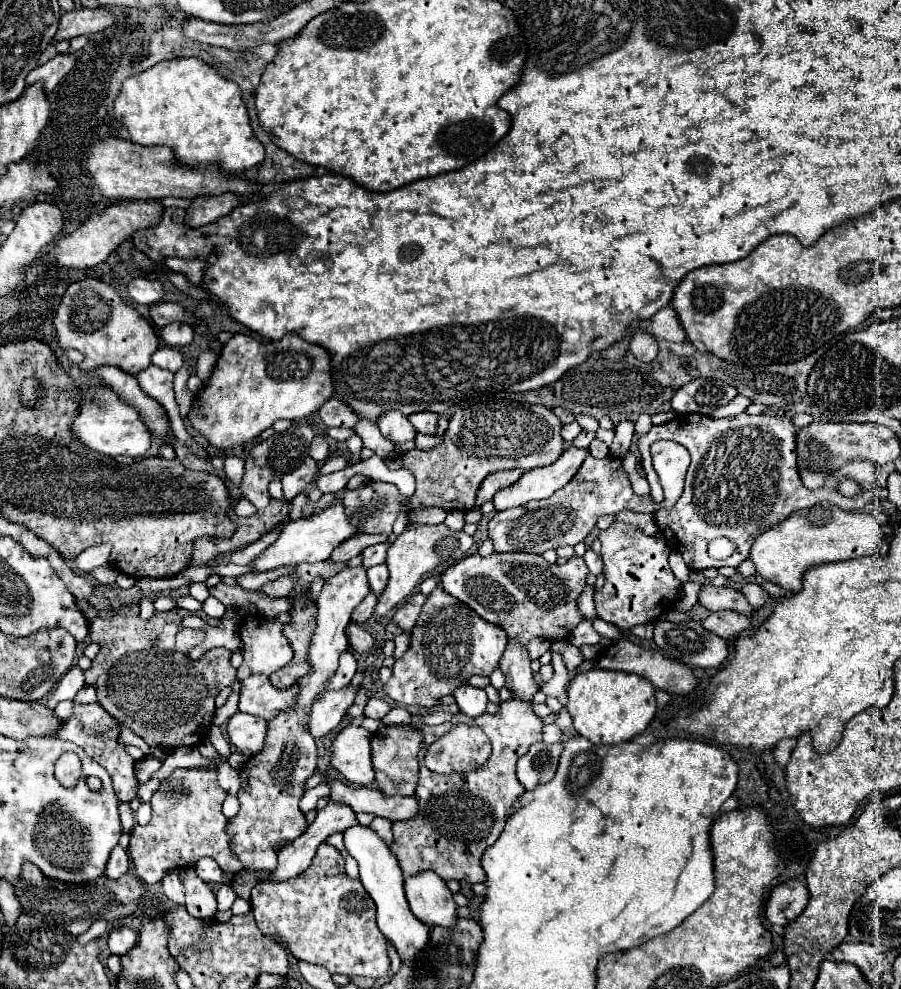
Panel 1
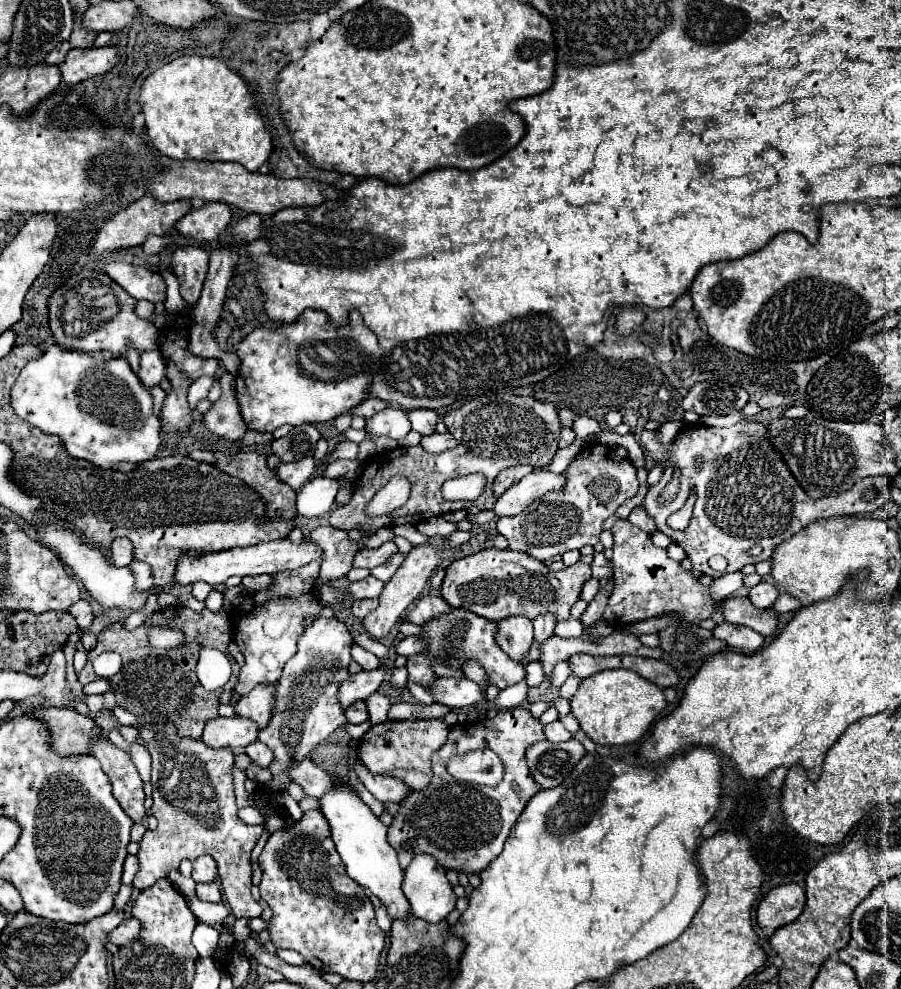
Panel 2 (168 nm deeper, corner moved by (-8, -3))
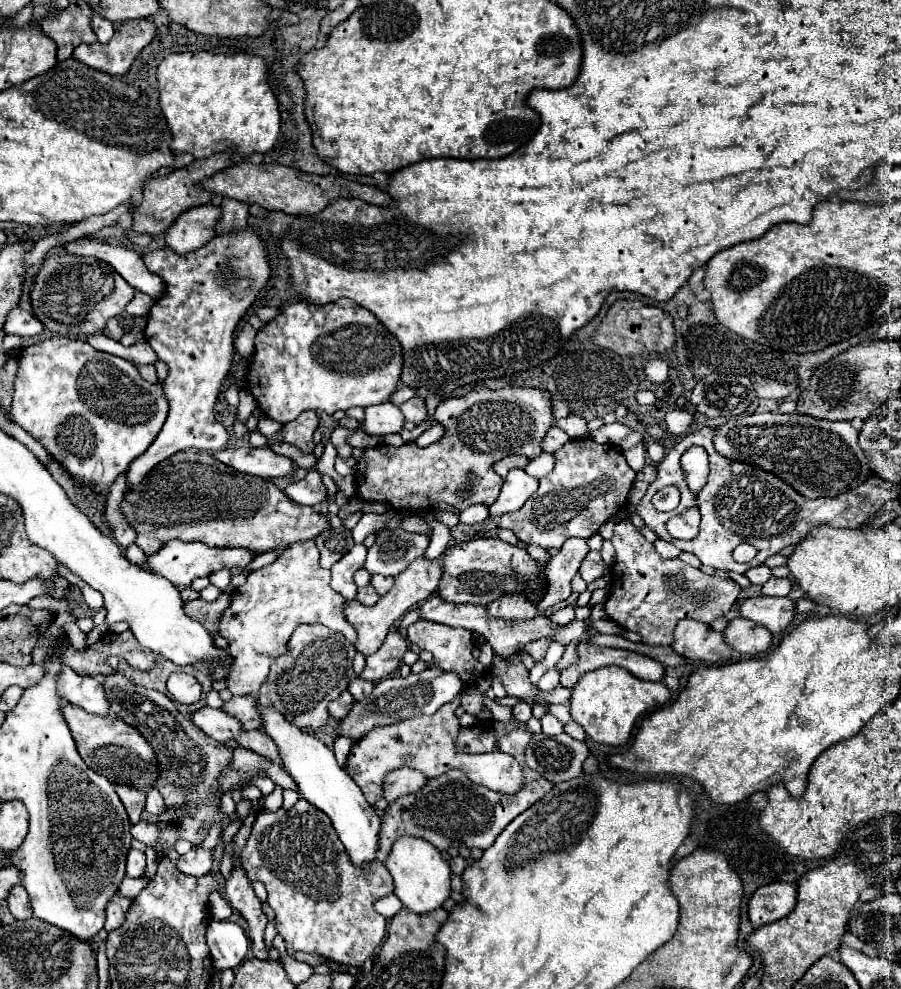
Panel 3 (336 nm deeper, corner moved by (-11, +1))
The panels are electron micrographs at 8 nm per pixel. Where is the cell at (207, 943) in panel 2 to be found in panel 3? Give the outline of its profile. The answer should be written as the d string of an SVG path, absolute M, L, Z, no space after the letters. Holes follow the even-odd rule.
M210 921L206 941L214 965L220 971L238 967L248 953L248 937L244 929L232 921Z

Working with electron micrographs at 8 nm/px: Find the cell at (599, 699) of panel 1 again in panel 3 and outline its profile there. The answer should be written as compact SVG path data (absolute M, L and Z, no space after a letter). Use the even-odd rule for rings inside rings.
M602 667L586 673L572 687L570 711L572 719L588 733L588 737L592 737L602 745L618 747L628 743L634 723L644 711L650 711L656 705L664 707L668 701L670 701L670 689L662 681L644 681L630 675L626 669Z

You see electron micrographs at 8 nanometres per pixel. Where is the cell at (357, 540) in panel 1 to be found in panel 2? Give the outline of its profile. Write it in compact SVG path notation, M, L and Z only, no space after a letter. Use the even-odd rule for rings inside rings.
M317 527L309 535L325 553L321 563L321 577L339 579L345 577L353 567L353 557L361 549L359 541L351 539L345 531L335 527Z

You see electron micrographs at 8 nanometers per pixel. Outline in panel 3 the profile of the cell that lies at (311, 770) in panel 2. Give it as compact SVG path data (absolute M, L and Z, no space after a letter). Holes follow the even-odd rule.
M258 729L258 731L244 731L244 733L240 733L240 737L236 737L236 743L238 743L240 747L250 749L250 751L262 753L264 757L272 759L274 763L280 763L280 765L282 765L282 759L280 759L280 755L278 755L276 745L274 745L272 739L268 739L260 729Z

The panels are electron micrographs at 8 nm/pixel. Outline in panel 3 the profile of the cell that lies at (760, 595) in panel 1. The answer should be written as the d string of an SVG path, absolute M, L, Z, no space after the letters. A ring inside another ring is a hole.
M770 577L770 579L762 585L762 595L782 597L782 595L788 595L790 589L792 589L790 579L786 579L786 577Z

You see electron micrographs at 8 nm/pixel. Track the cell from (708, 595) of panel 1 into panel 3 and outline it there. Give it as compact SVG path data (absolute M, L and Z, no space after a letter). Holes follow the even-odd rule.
M754 597L742 603L740 615L778 635L792 623L794 609L796 605L788 597Z

